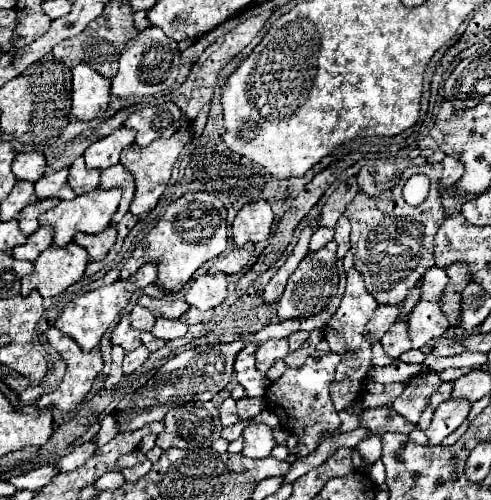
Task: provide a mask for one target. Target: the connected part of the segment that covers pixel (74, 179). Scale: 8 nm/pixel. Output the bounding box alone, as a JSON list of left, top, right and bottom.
[68,157,100,195]

